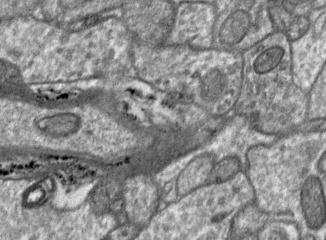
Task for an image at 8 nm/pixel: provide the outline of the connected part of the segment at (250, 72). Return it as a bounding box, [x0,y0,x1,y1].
[232,30,308,134]

